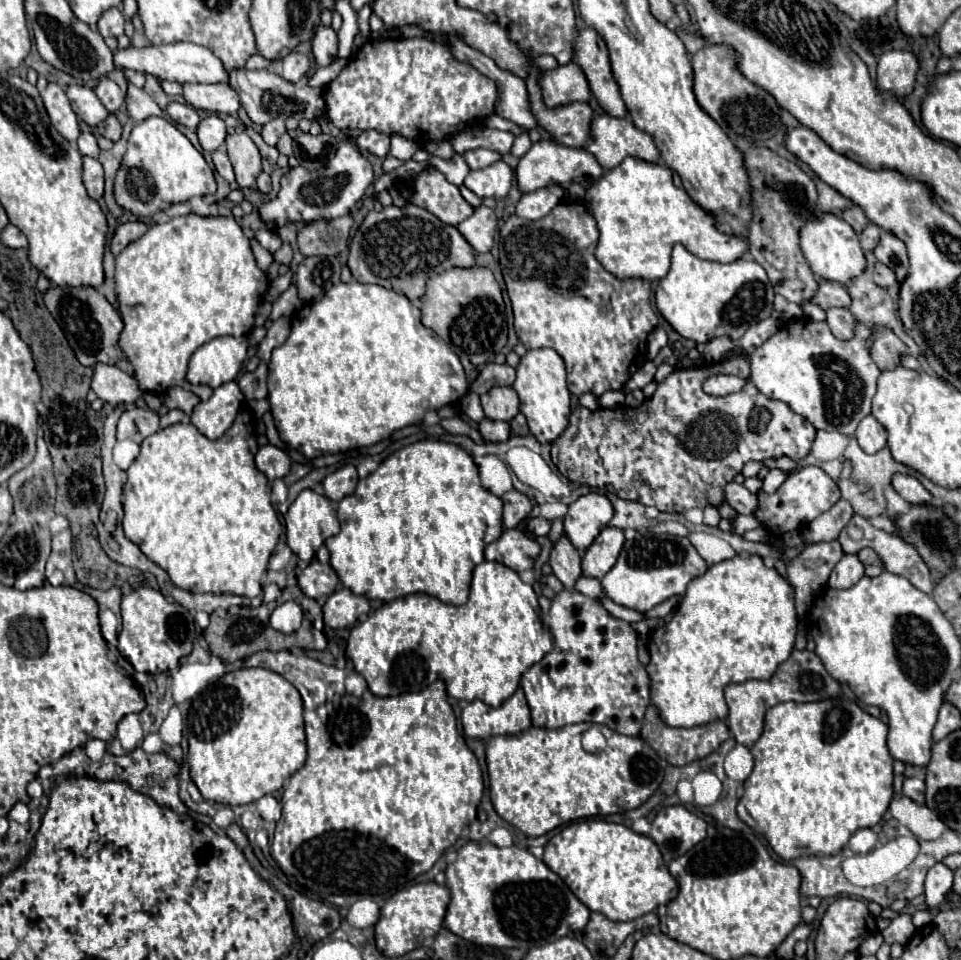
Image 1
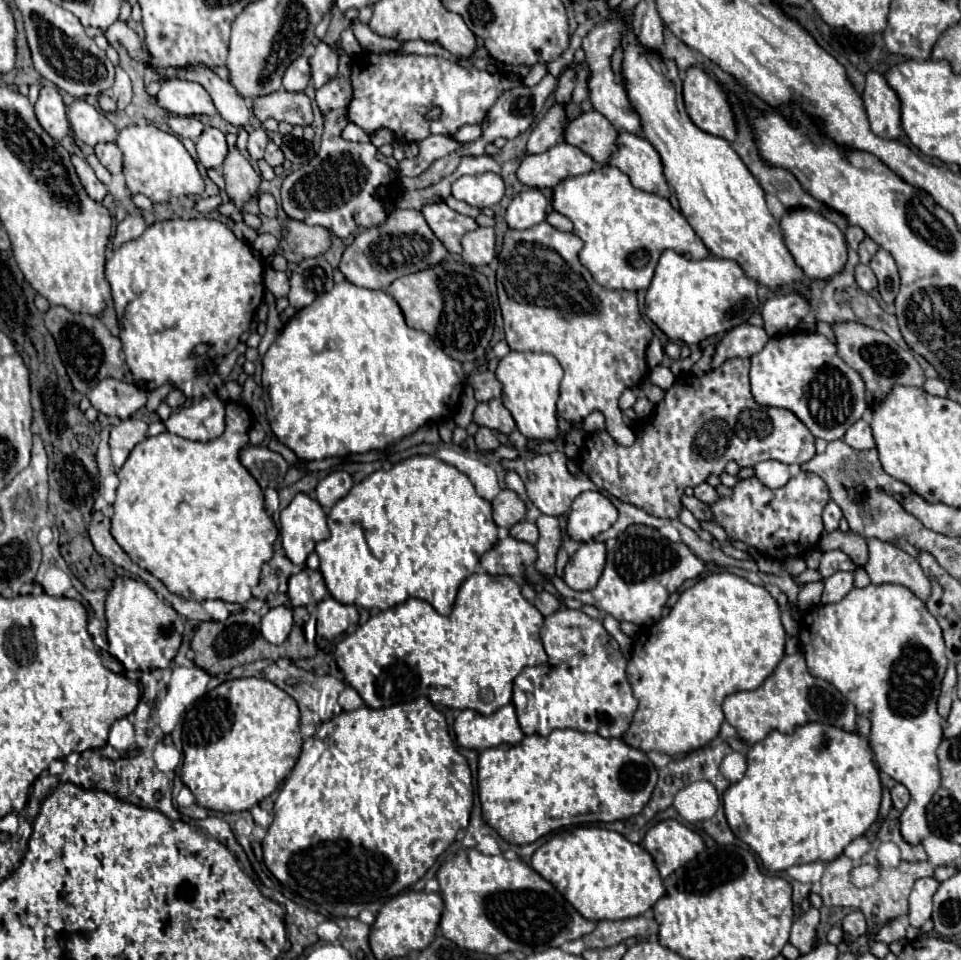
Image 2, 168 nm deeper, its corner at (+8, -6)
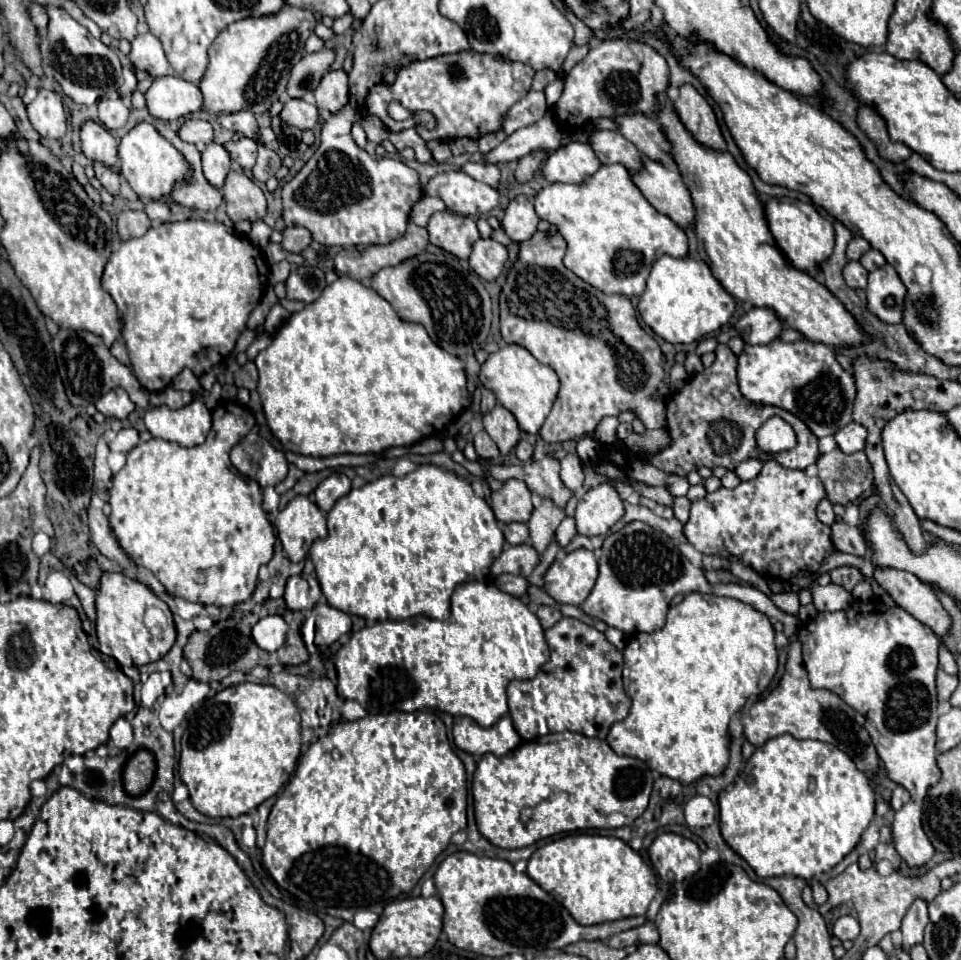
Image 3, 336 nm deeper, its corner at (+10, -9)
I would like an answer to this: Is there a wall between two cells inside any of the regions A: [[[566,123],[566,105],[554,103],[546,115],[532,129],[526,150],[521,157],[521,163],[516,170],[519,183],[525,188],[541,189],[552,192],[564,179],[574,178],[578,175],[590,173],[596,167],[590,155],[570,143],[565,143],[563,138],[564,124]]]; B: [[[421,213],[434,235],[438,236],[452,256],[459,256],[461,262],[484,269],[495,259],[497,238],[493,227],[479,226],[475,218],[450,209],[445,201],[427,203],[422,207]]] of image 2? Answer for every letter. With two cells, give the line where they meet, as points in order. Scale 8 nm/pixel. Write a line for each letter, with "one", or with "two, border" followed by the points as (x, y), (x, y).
A: two, border (562, 139), (541, 152), (525, 153)
B: two, border (478, 227), (468, 230), (461, 237), (461, 252), (459, 256)

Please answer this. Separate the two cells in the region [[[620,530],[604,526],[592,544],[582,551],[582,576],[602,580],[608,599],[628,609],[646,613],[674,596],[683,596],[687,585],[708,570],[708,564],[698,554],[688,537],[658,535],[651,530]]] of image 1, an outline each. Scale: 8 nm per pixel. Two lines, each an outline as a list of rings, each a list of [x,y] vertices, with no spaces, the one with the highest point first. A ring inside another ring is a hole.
[[[604,526],[592,544],[582,551],[582,576],[602,579],[614,567],[624,540],[623,530]]]
[[[623,530],[624,546],[614,567],[602,577],[602,589],[608,599],[628,609],[646,613],[674,596],[683,596],[687,585],[708,570],[708,564],[698,554],[688,537],[658,535],[651,530]]]

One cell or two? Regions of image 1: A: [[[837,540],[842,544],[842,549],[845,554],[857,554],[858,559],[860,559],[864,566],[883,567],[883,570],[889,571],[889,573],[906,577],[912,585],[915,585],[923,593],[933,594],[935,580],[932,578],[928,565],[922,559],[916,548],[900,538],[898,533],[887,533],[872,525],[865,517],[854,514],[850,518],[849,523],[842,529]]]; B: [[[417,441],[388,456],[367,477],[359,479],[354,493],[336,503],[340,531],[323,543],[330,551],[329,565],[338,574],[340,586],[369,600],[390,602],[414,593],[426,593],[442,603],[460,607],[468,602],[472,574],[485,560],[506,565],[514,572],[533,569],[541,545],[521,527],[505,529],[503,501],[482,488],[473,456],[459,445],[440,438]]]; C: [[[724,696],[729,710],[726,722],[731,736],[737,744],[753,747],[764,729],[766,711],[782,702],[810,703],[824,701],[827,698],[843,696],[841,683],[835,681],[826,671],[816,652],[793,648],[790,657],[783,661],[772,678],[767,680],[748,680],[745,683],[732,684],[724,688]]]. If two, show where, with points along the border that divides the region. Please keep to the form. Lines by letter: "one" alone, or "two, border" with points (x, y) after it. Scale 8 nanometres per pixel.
A: two, border (857, 554), (862, 548), (870, 547), (877, 554), (883, 566)
B: two, border (505, 529), (498, 538), (484, 548), (483, 555), (485, 559)
C: one

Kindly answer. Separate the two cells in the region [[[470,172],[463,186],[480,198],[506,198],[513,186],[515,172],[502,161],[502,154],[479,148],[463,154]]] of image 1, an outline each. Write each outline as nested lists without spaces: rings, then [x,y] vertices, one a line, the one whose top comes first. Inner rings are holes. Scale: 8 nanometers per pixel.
[[[479,148],[463,154],[464,159],[470,170],[485,169],[493,165],[496,161],[502,160],[502,154],[496,151]]]
[[[496,161],[485,169],[470,170],[463,186],[473,191],[480,198],[506,198],[513,186],[515,172],[504,161]]]

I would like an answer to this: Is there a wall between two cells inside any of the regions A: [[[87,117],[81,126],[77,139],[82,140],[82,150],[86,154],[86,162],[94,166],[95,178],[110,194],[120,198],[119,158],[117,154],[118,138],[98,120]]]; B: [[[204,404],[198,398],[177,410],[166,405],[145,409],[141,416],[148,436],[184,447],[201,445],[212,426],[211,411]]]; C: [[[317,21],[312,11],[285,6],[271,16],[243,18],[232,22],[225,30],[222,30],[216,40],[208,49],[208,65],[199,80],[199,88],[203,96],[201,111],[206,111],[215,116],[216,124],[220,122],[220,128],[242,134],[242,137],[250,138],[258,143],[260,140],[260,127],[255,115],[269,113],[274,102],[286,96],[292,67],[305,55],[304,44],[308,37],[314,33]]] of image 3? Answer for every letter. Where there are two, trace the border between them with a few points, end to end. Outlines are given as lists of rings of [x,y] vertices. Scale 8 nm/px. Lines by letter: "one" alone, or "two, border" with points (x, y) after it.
A: two, border (92, 163), (100, 161), (117, 169)
B: one
C: two, border (255, 114), (242, 109), (238, 112), (219, 113), (215, 116)

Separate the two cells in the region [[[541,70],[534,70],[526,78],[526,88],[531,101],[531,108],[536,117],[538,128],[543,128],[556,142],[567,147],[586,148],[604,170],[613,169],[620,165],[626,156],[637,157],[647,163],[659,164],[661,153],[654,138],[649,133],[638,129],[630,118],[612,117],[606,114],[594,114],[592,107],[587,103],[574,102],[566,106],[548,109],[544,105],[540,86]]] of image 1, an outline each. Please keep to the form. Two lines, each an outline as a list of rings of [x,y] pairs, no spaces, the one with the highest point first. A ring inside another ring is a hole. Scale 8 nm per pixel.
[[[534,70],[526,78],[526,88],[538,128],[543,128],[556,142],[567,147],[585,148],[589,143],[591,122],[595,114],[587,103],[574,102],[548,109],[544,105],[540,86],[541,70]]]
[[[606,112],[603,115],[596,114],[592,119],[589,143],[585,148],[596,157],[604,170],[620,165],[626,156],[637,157],[647,163],[661,162],[661,153],[649,133],[638,129],[630,118],[612,117]]]

